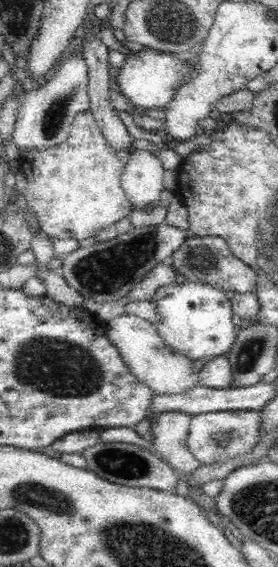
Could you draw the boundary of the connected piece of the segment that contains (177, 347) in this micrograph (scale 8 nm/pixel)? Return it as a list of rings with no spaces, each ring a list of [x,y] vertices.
[[[203,282],[183,285],[169,283],[169,287],[162,287],[160,292],[155,293],[153,305],[157,306],[159,323],[154,326],[165,346],[174,353],[186,355],[193,362],[202,356],[226,356],[235,341],[238,328],[231,322],[232,301],[225,294],[221,289]]]

